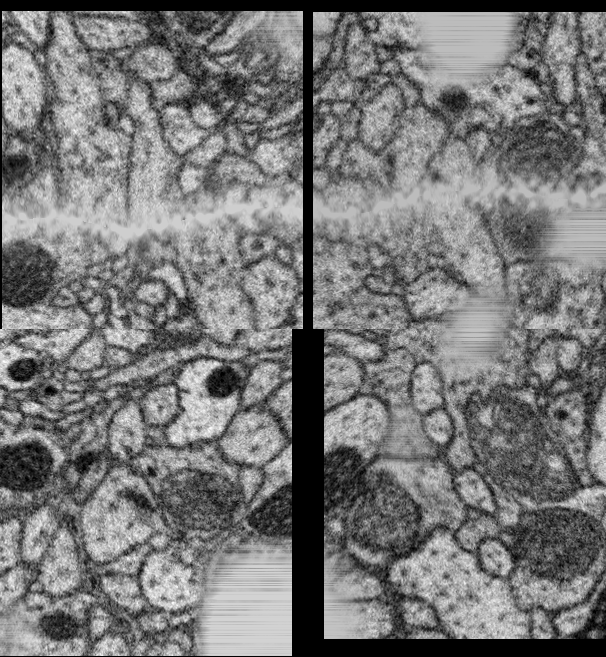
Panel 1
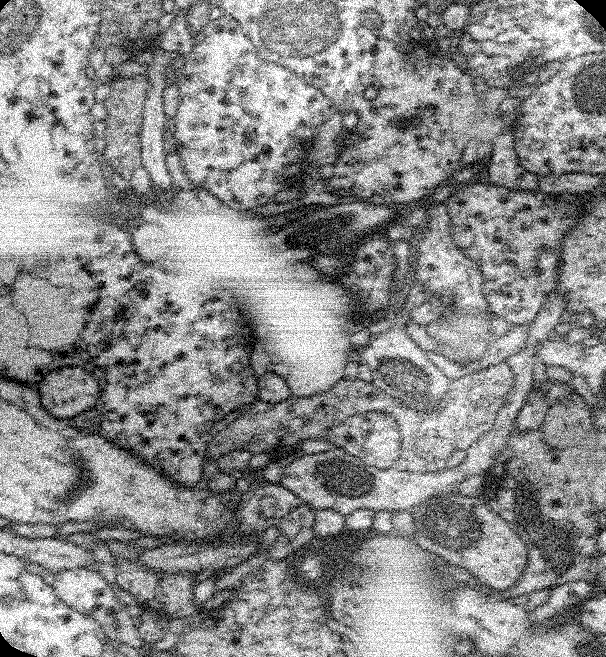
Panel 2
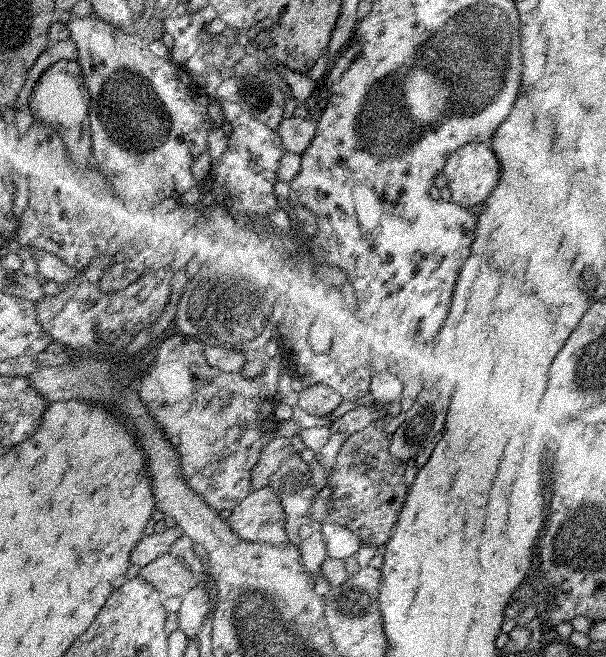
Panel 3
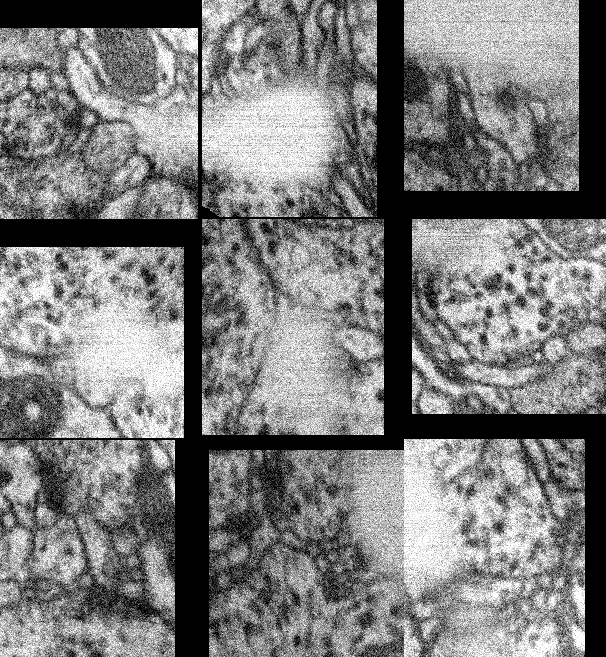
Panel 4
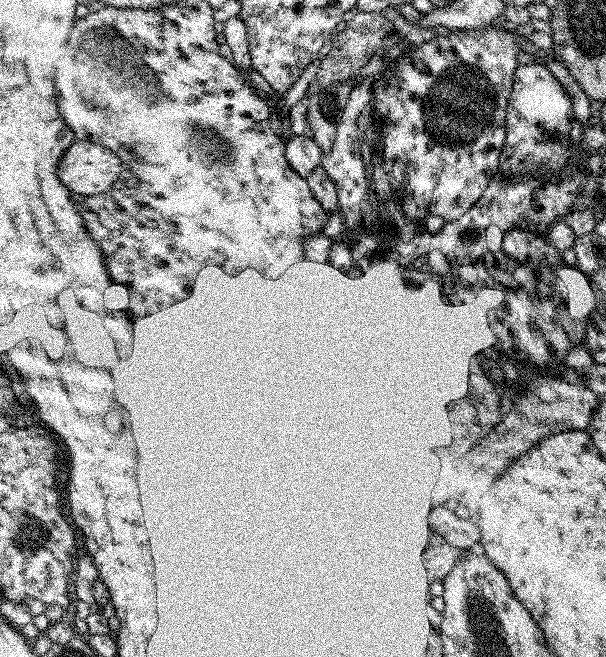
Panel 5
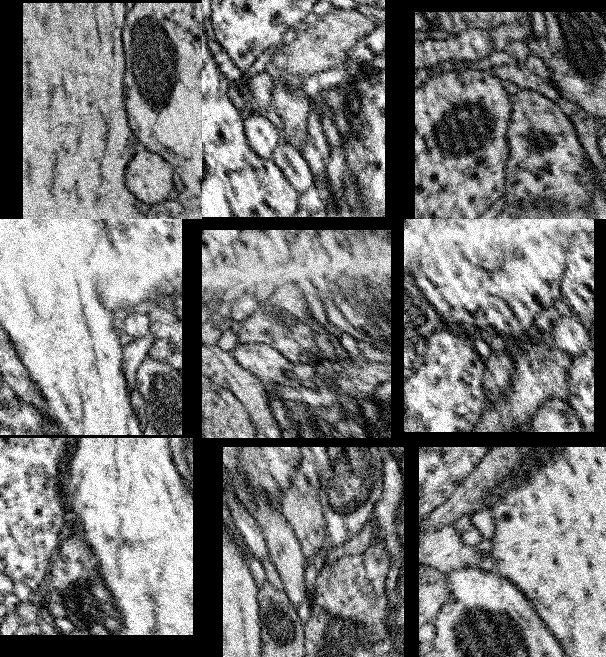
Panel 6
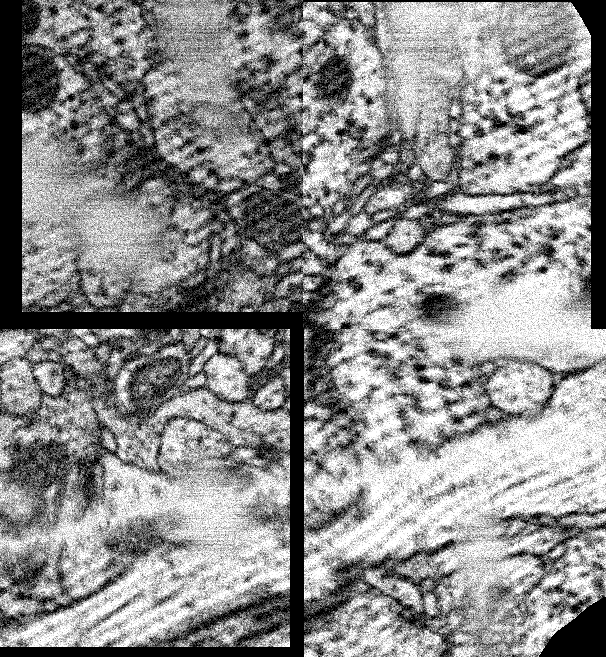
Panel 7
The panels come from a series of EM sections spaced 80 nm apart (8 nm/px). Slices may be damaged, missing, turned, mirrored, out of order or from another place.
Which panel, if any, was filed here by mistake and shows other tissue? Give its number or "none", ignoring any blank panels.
1

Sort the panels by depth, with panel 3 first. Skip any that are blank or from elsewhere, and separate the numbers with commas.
3, 5, 6, 7, 2, 4

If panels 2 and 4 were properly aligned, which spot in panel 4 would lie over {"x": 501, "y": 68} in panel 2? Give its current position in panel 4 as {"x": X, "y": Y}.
{"x": 285, "y": 509}

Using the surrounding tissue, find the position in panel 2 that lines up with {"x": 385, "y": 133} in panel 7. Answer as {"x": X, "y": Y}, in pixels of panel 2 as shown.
{"x": 176, "y": 130}

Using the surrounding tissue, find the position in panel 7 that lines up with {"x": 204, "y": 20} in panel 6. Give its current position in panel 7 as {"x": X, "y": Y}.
{"x": 545, "y": 191}

